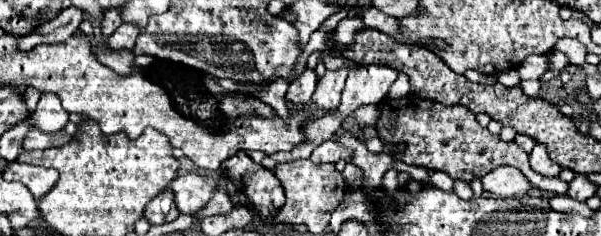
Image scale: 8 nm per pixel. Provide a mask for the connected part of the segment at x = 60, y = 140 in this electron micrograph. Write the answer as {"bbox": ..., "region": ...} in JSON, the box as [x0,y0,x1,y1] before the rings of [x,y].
{"bbox":[23,122,77,150],"region":[[[67,122],[63,130],[59,132],[53,132],[53,134],[47,134],[47,132],[41,132],[37,128],[31,128],[23,140],[23,150],[47,150],[47,148],[57,148],[57,146],[63,146],[67,142],[73,140],[73,136],[77,134],[77,124],[73,122]]]}

